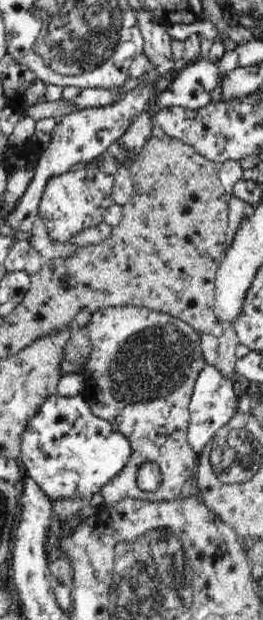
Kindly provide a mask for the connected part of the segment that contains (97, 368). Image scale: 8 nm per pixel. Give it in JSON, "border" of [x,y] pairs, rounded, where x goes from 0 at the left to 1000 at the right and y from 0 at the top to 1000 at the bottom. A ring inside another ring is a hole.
{"border":[[[475,490],[475,494],[422,494],[422,497],[392,497],[376,502],[361,502],[346,516],[338,527],[346,568],[338,568],[338,577],[331,577],[319,597],[323,600],[338,600],[338,603],[354,603],[354,613],[331,619],[331,626],[323,626],[323,632],[312,632],[312,635],[323,635],[323,644],[331,652],[346,656],[350,666],[369,674],[388,674],[392,677],[418,681],[452,697],[464,697],[483,703],[490,711],[498,711],[498,721],[506,726],[483,748],[475,748],[475,752],[433,769],[422,769],[399,781],[392,781],[392,784],[384,784],[376,789],[376,798],[395,805],[395,813],[403,816],[430,816],[430,813],[464,808],[475,803],[559,806],[567,810],[620,810],[624,806],[643,810],[665,808],[688,800],[688,794],[696,794],[688,787],[703,784],[703,777],[711,777],[719,771],[741,768],[745,752],[753,750],[753,732],[722,723],[715,713],[715,687],[722,674],[719,652],[741,626],[741,616],[749,616],[757,603],[772,600],[772,595],[787,589],[779,576],[772,576],[772,565],[764,563],[760,535],[684,513],[567,500],[551,494],[502,494],[498,490]],[[544,745],[586,745],[586,748],[608,752],[608,771],[616,776],[605,781],[605,790],[544,792],[521,782],[525,752],[544,748]]]}

